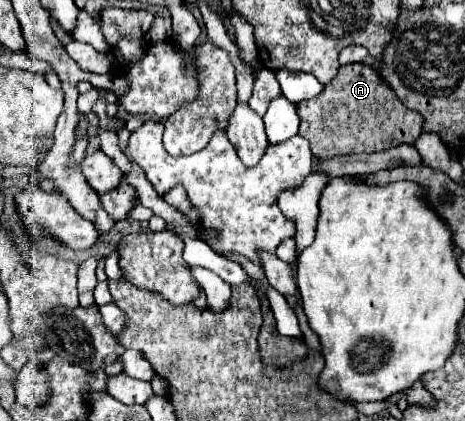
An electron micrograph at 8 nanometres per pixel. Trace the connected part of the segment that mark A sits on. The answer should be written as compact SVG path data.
M367 63L339 67L335 79L325 85L317 99L303 101L297 107L301 117L299 133L311 143L311 151L319 159L349 153L375 153L389 149L391 145L415 143L423 133L423 117L417 111L403 107L397 95Z

